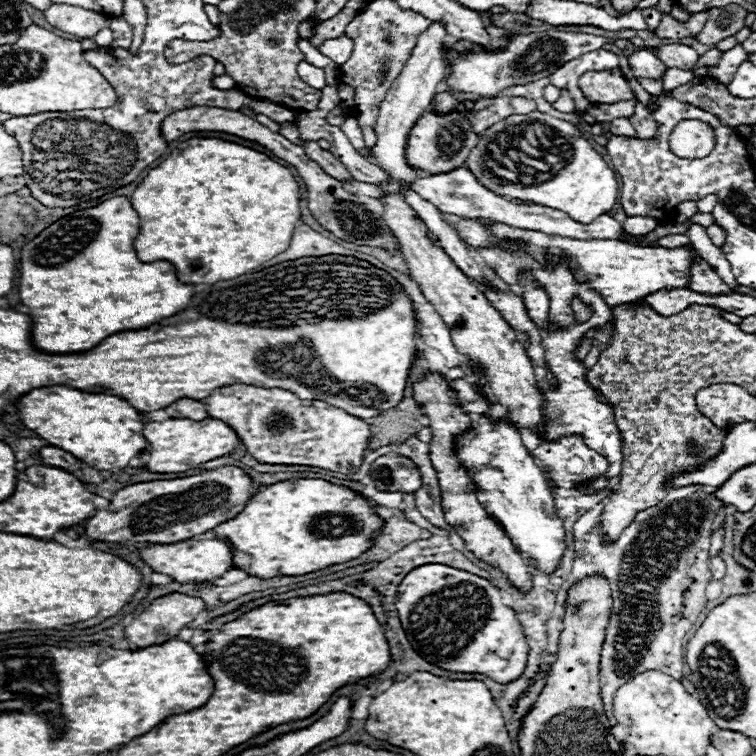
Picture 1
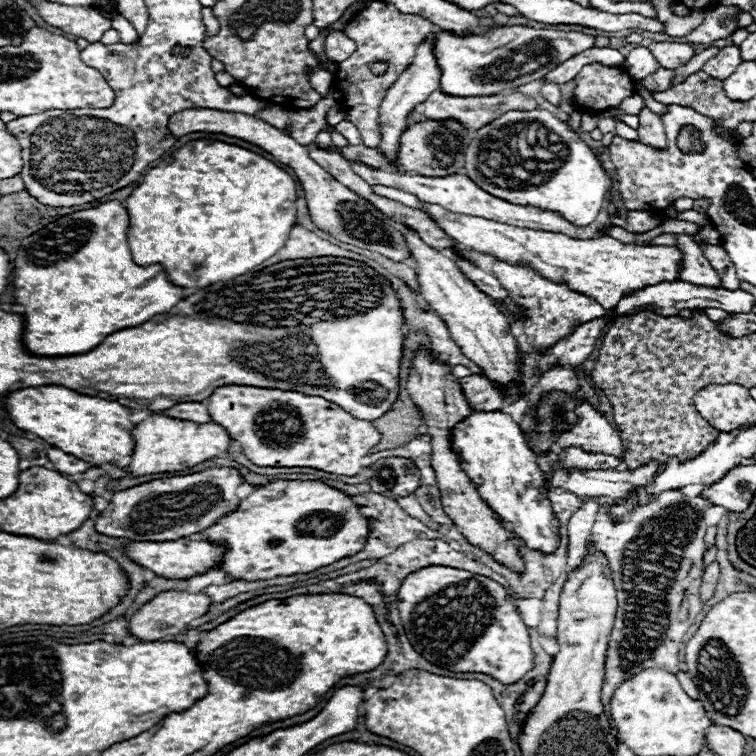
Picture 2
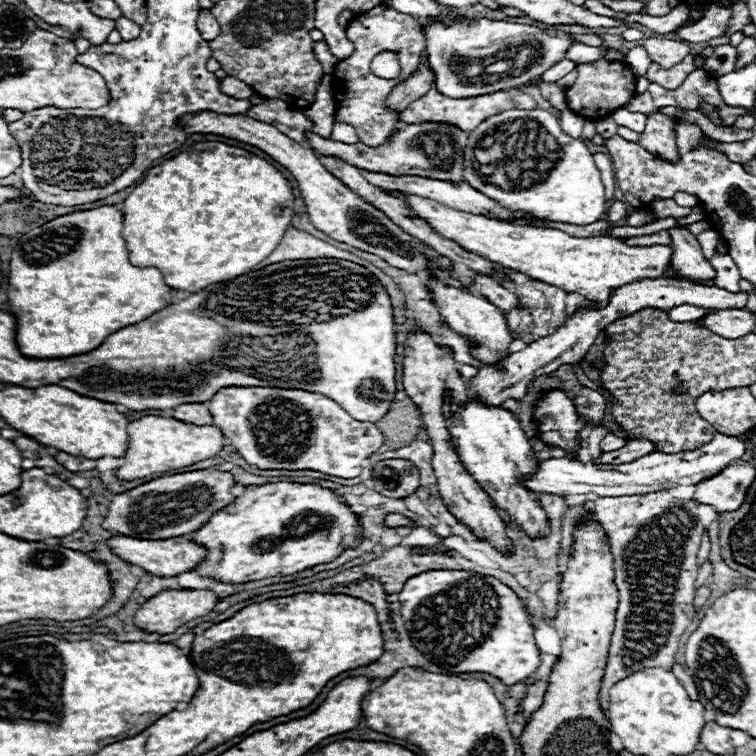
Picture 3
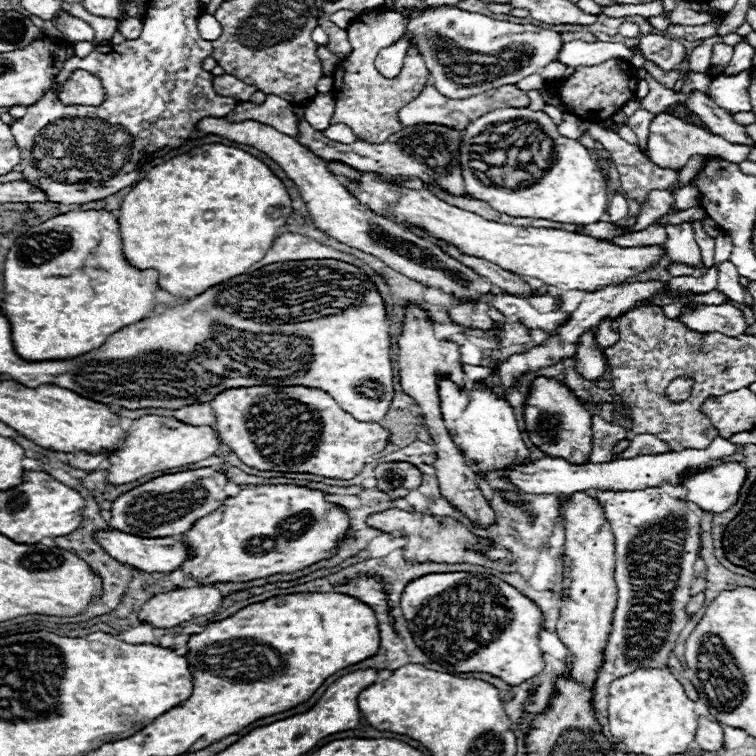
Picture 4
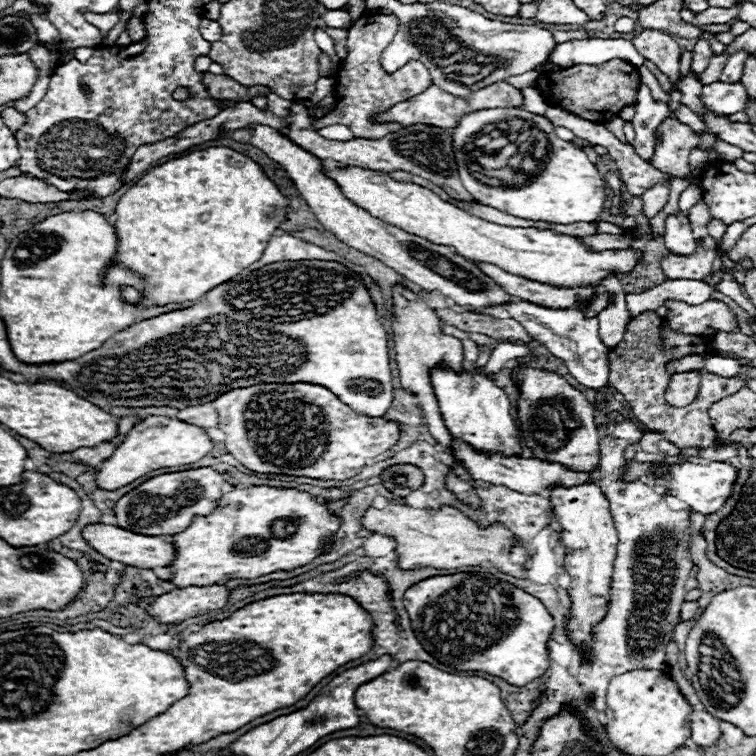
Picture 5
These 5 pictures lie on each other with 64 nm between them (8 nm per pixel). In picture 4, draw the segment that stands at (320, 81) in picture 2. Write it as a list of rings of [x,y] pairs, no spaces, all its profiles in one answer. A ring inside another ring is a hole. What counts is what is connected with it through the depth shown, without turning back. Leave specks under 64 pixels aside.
[[[330,92],[324,94],[316,94],[314,100],[306,106],[304,110],[304,118],[310,120],[312,128],[316,128],[318,132],[324,132],[326,128],[330,128],[330,118],[334,114],[334,98]]]

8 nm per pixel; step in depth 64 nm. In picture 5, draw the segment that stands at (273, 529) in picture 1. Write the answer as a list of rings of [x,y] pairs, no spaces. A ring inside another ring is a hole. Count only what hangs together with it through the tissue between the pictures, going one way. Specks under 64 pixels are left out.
[[[250,486],[250,488],[236,488],[234,492],[228,492],[220,498],[218,508],[208,514],[208,516],[196,516],[192,524],[172,536],[172,542],[176,546],[176,558],[170,566],[170,572],[176,574],[172,584],[176,588],[184,588],[188,584],[216,584],[224,580],[234,580],[234,578],[258,578],[266,576],[278,570],[294,570],[298,566],[304,566],[312,562],[316,556],[324,554],[326,548],[332,544],[332,536],[340,528],[340,516],[324,502],[320,502],[316,496],[308,492],[300,492],[296,488],[274,488],[274,486]],[[276,520],[286,522],[286,536],[274,536],[272,534],[272,524]]]

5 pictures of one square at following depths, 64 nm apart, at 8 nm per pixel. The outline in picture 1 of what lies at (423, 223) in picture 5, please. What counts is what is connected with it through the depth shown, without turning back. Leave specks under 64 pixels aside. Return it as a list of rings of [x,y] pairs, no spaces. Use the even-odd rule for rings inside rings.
[[[442,214],[446,222],[462,236],[462,240],[476,248],[476,246],[492,246],[494,240],[508,238],[516,240],[522,238],[526,240],[528,252],[532,252],[538,262],[544,260],[544,256],[558,258],[560,252],[566,252],[572,266],[578,268],[578,280],[588,280],[590,286],[602,294],[606,304],[616,306],[616,304],[626,304],[626,302],[636,302],[652,292],[658,292],[660,288],[690,288],[690,268],[692,268],[692,258],[698,256],[696,250],[690,248],[662,248],[662,246],[634,246],[626,244],[620,240],[574,240],[574,238],[564,238],[564,236],[548,236],[544,232],[536,230],[520,230],[520,228],[510,228],[506,224],[494,226],[494,230],[482,228],[474,220],[464,220],[454,214]]]

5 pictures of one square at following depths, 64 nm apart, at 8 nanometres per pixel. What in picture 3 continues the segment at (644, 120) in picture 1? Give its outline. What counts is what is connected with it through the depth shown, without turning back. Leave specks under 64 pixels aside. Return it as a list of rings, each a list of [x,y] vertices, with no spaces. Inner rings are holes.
[[[648,114],[644,132],[638,140],[648,152],[664,160],[676,160],[676,140],[672,134],[672,118],[664,114]]]

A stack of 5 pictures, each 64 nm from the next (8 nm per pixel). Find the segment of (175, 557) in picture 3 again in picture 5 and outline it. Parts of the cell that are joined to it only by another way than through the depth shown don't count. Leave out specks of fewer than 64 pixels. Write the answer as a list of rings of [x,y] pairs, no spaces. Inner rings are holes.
[[[90,524],[84,528],[82,536],[86,538],[86,542],[98,550],[102,556],[110,558],[110,560],[118,560],[122,564],[128,564],[128,566],[138,566],[138,568],[166,568],[172,564],[174,556],[176,556],[176,548],[170,540],[162,540],[162,538],[156,538],[156,536],[142,536],[142,534],[134,534],[134,532],[128,532],[124,528],[118,528],[118,526],[106,526],[106,524]]]

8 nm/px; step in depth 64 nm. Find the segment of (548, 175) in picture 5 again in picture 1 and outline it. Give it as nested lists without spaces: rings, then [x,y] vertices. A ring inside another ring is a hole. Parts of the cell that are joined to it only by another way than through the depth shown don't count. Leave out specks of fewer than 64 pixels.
[[[576,126],[552,128],[552,130],[556,130],[574,150],[568,164],[562,170],[558,170],[558,180],[546,180],[542,184],[536,184],[536,186],[524,186],[520,182],[510,182],[510,180],[492,180],[492,174],[484,174],[488,178],[484,178],[480,182],[498,196],[530,200],[530,202],[536,202],[540,206],[548,206],[548,208],[556,208],[560,212],[566,212],[576,222],[590,224],[596,216],[608,214],[618,200],[616,172],[604,162],[604,158],[592,148],[592,144],[582,136],[582,132]]]

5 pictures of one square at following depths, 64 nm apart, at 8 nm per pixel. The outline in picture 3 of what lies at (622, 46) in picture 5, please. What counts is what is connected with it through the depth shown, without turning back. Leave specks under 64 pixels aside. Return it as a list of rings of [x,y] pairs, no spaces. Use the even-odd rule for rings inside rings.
[[[574,44],[570,46],[566,58],[568,60],[574,60],[576,64],[586,64],[586,62],[596,62],[596,60],[602,60],[604,56],[604,46],[586,46],[586,44]]]

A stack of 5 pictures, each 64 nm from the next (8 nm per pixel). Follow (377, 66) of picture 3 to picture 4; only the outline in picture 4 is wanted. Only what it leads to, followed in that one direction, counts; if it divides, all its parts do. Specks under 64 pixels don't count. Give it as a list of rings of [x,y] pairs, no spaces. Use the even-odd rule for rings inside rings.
[[[398,40],[394,46],[390,48],[384,48],[378,56],[376,56],[376,70],[382,74],[382,76],[398,76],[400,70],[402,70],[402,62],[404,62],[404,56],[406,56],[406,50],[408,50],[408,40]]]

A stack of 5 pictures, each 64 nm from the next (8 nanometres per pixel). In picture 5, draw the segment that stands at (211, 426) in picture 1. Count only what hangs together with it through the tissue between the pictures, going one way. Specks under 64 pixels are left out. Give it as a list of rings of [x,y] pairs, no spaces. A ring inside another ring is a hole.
[[[146,416],[140,420],[140,424],[132,428],[132,432],[128,432],[124,442],[116,448],[116,452],[102,462],[100,474],[98,474],[98,486],[102,490],[116,490],[152,470],[198,462],[200,458],[210,454],[212,448],[214,448],[214,442],[208,438],[206,430],[200,426],[186,424],[166,416]]]

